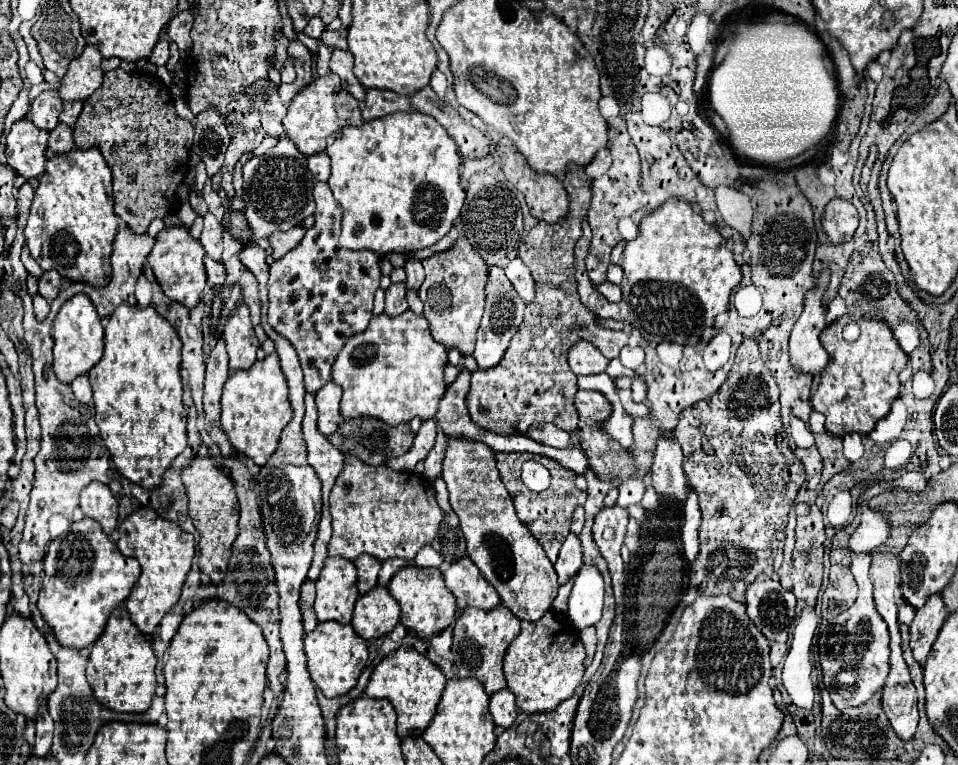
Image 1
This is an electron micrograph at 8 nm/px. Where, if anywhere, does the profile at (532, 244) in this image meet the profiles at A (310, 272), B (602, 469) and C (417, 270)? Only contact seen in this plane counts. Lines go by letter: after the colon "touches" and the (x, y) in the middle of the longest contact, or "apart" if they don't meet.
A: apart
B: touches (577, 410)
C: apart

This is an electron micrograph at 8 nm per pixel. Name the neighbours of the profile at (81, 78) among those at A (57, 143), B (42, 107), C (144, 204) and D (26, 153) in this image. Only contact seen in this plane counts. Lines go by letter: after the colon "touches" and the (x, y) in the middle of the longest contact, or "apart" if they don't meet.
A: apart
B: touches (60, 96)
C: touches (96, 89)
D: apart

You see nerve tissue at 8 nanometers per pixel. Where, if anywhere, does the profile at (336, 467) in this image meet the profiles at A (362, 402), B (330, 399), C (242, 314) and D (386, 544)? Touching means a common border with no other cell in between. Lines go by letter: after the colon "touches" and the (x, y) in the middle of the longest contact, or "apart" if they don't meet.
A: apart
B: touches (316, 418)
C: apart
D: touches (339, 474)

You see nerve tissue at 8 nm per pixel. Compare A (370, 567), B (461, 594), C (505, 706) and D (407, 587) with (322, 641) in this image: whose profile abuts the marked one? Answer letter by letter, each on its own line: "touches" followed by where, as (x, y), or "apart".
A: apart
B: apart
C: apart
D: apart

